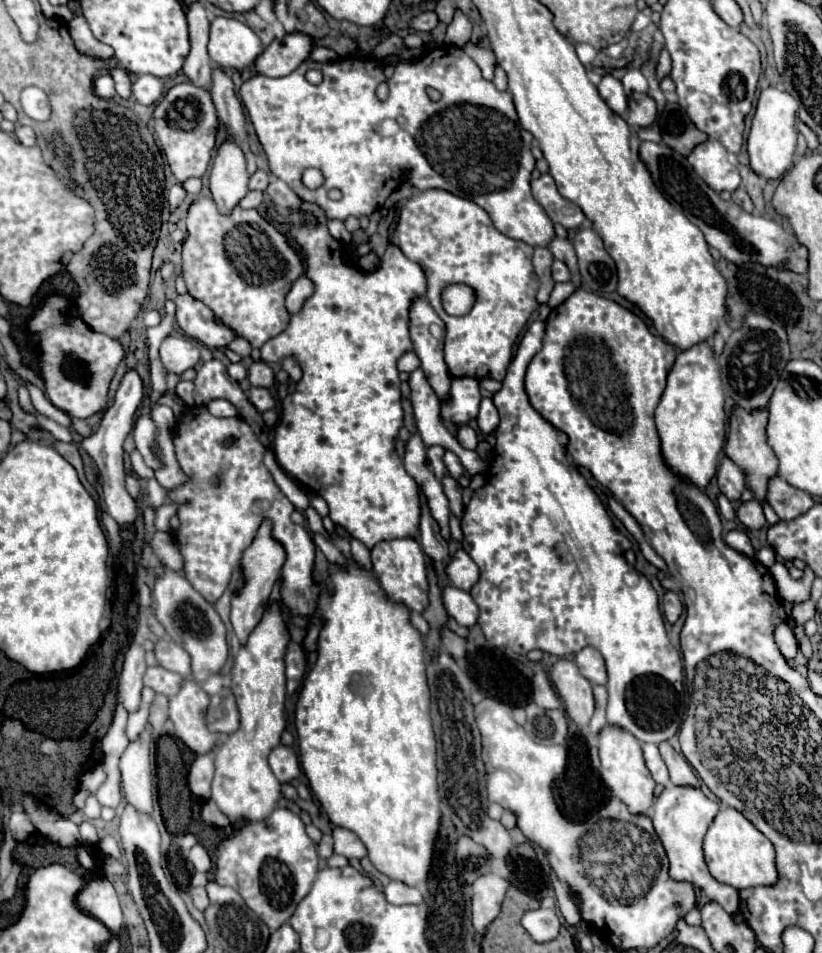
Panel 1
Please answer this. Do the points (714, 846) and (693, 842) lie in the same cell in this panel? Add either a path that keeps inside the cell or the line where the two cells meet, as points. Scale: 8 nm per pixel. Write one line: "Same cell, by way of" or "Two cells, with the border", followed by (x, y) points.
Two cells, with the border (720, 807), (719, 814), (711, 823), (711, 827), (709, 827), (709, 831), (705, 835), (703, 851), (711, 875), (719, 883), (724, 883), (725, 885)

